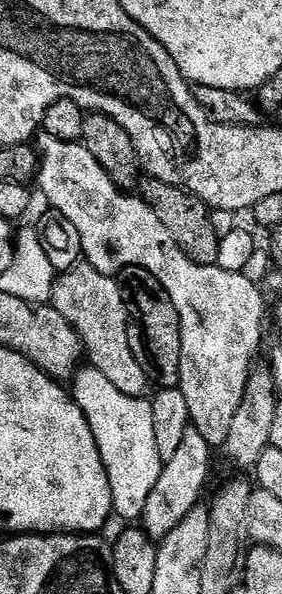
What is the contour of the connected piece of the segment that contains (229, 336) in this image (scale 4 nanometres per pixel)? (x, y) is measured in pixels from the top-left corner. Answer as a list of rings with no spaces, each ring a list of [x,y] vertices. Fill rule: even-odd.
[[[37,136],[34,141],[34,149],[38,154],[38,168],[34,173],[35,184],[40,184],[40,193],[49,201],[51,208],[55,212],[61,213],[66,219],[70,219],[70,223],[74,223],[75,230],[78,231],[78,239],[82,241],[82,257],[87,264],[92,265],[98,271],[109,275],[119,274],[120,270],[125,269],[127,265],[134,267],[142,267],[146,271],[150,271],[150,275],[154,275],[154,279],[158,279],[158,283],[162,283],[162,287],[166,287],[166,295],[170,295],[170,299],[174,303],[174,307],[178,311],[178,319],[180,320],[180,338],[182,339],[182,363],[180,364],[180,383],[178,388],[182,391],[182,395],[186,395],[186,407],[188,408],[188,419],[191,428],[198,431],[198,435],[202,435],[202,439],[208,445],[213,447],[223,446],[226,435],[230,431],[230,423],[234,423],[234,411],[238,411],[238,403],[242,403],[242,395],[246,391],[246,383],[248,376],[252,374],[256,352],[260,349],[260,340],[264,337],[264,297],[260,294],[260,289],[254,282],[248,278],[247,272],[235,273],[234,271],[222,271],[214,265],[199,265],[189,259],[182,250],[174,243],[174,239],[170,235],[170,231],[166,231],[166,227],[162,227],[162,223],[158,223],[158,215],[154,215],[154,211],[150,211],[150,207],[145,203],[139,195],[133,195],[131,192],[120,189],[110,179],[110,175],[106,175],[106,171],[96,159],[94,155],[90,155],[90,151],[80,141],[59,141],[53,137]]]

